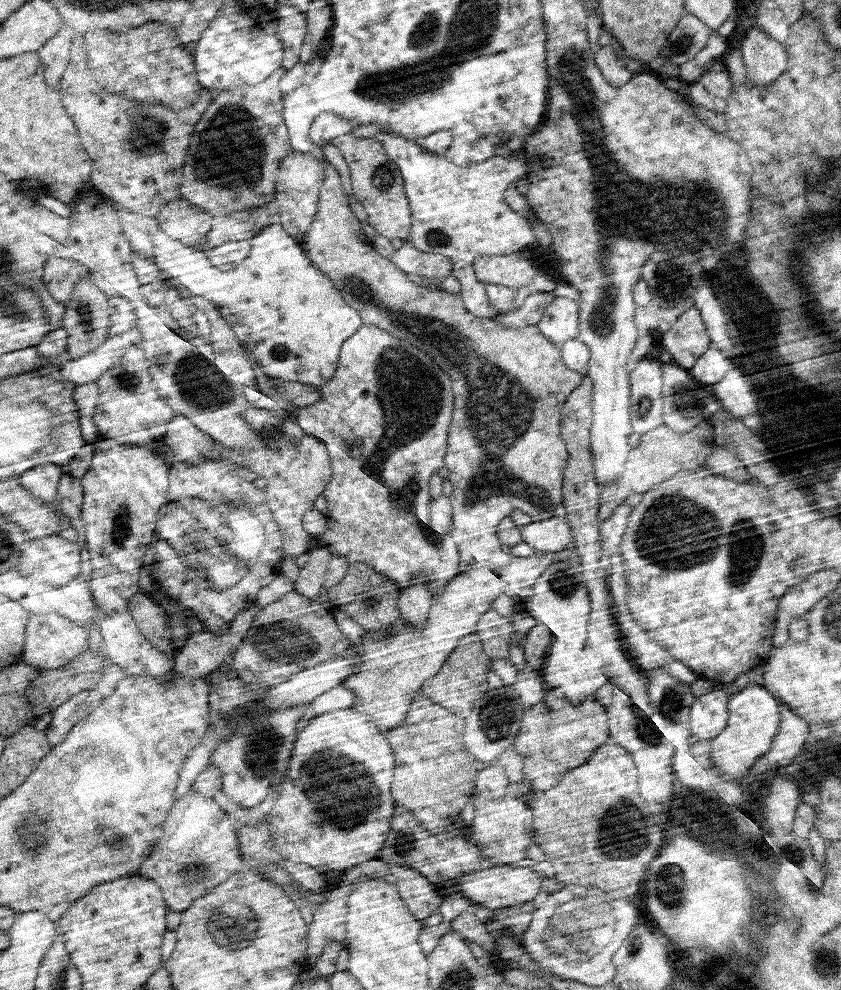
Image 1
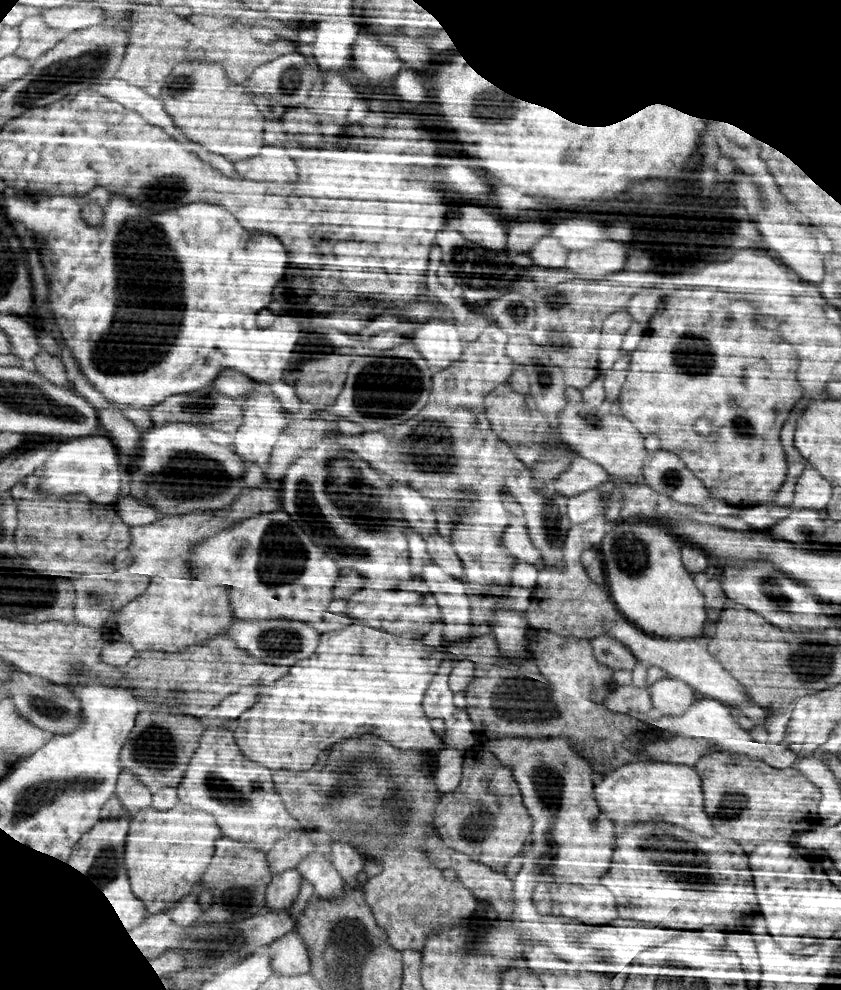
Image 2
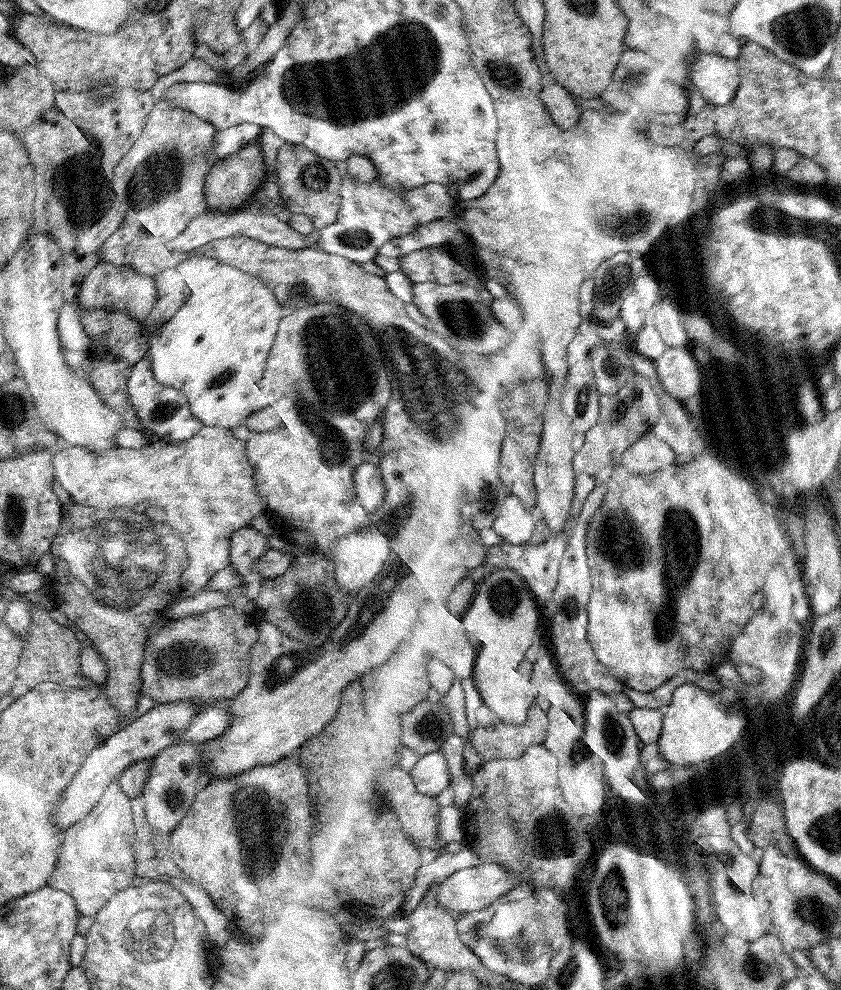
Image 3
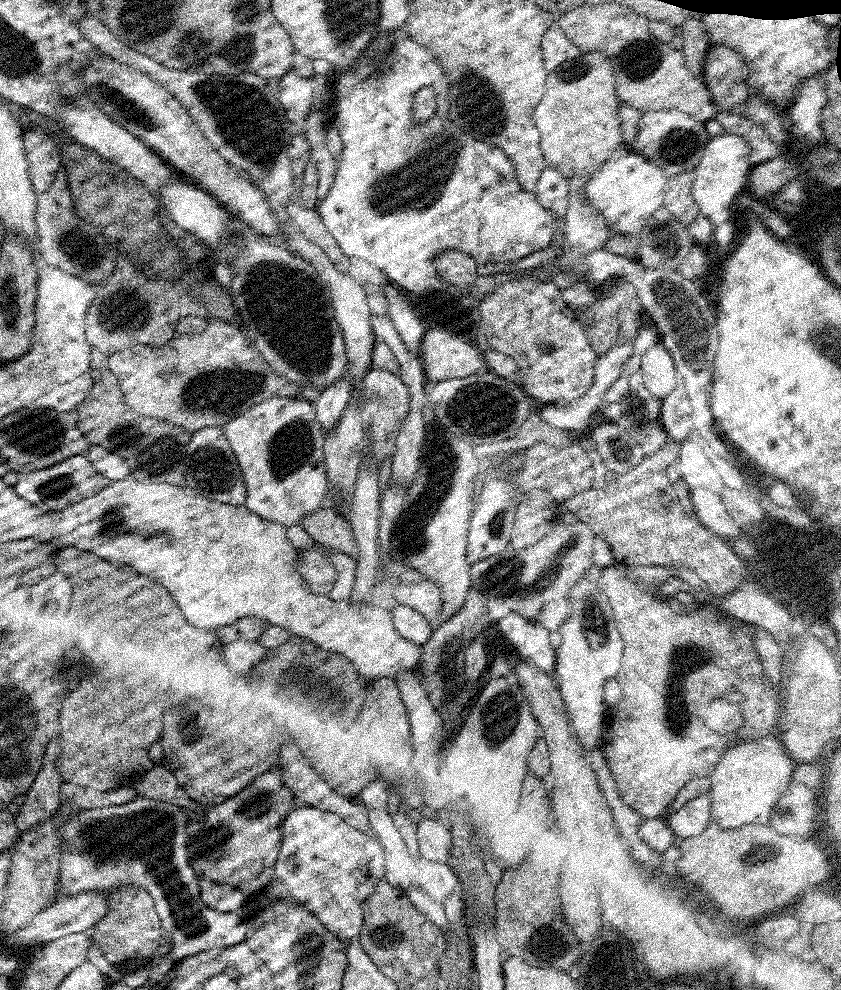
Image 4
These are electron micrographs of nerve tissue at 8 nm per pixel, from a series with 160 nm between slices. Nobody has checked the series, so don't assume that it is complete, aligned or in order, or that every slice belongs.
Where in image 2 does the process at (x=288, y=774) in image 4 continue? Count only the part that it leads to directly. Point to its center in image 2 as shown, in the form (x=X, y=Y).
(x=677, y=750)

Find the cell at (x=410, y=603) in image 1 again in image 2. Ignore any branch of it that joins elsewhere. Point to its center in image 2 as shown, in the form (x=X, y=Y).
(x=453, y=596)

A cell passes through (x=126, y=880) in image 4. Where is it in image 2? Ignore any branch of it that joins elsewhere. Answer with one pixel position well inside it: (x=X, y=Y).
(x=609, y=949)

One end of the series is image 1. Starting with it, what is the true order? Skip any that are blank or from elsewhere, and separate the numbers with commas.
1, 3, 2, 4

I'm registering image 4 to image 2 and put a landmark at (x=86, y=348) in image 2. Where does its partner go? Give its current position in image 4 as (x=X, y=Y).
(x=343, y=151)

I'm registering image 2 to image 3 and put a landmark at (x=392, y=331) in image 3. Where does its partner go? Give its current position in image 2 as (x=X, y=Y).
(x=368, y=451)

